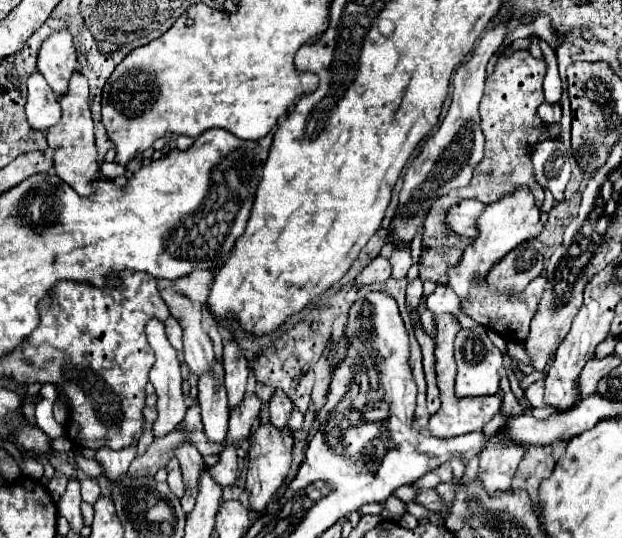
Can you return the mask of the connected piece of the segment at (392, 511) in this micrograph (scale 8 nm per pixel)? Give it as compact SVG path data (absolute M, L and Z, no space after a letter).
M390 496L384 505L381 516L383 519L397 521L403 514L405 514L406 504L395 496Z

